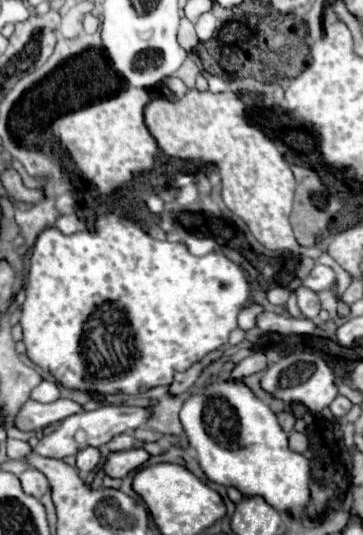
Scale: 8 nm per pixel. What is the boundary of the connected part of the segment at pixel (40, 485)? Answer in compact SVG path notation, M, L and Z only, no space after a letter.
M30 468L24 474L20 474L20 482L22 482L22 490L34 498L42 498L50 488L48 478L36 468Z

